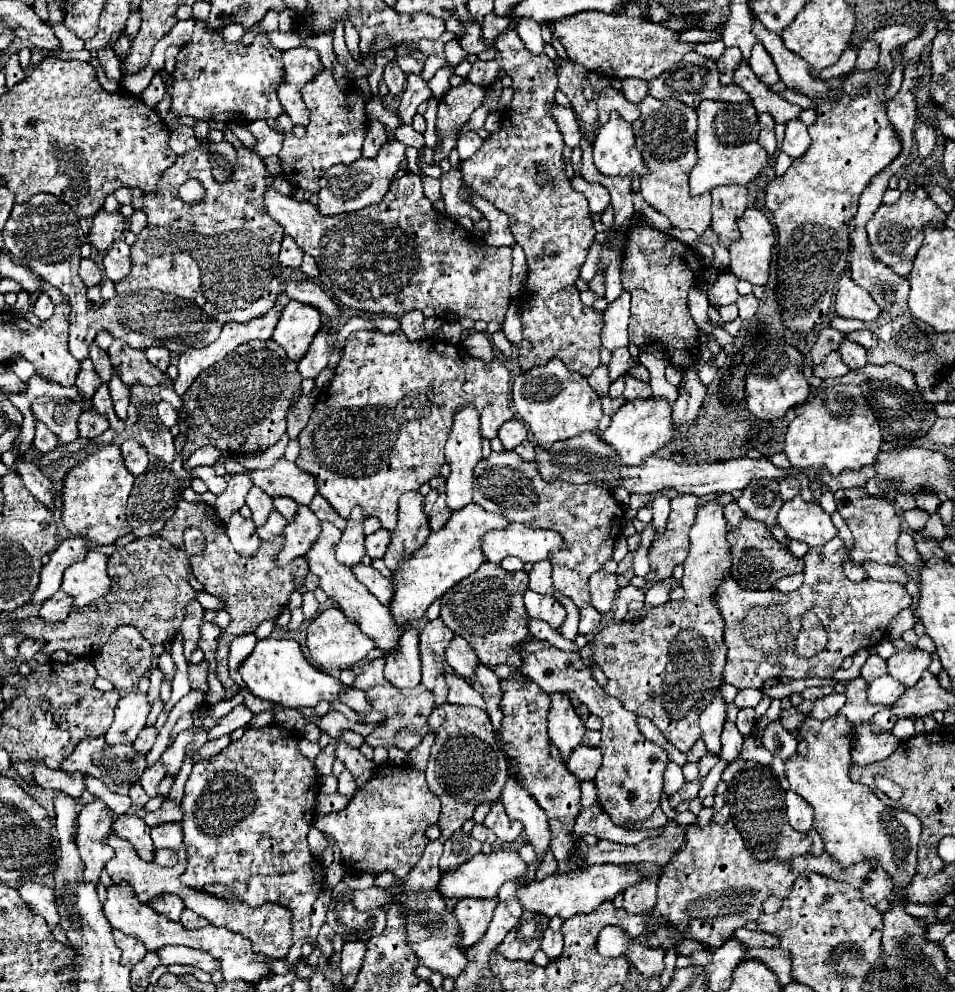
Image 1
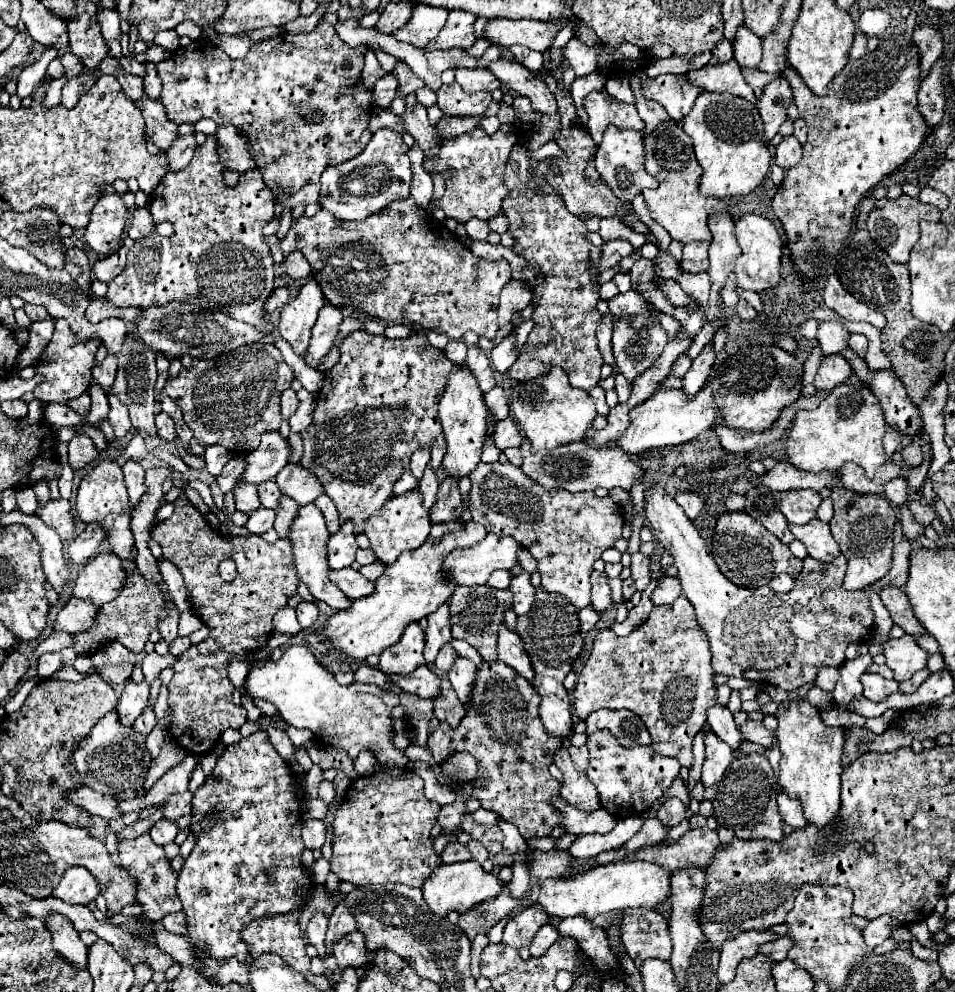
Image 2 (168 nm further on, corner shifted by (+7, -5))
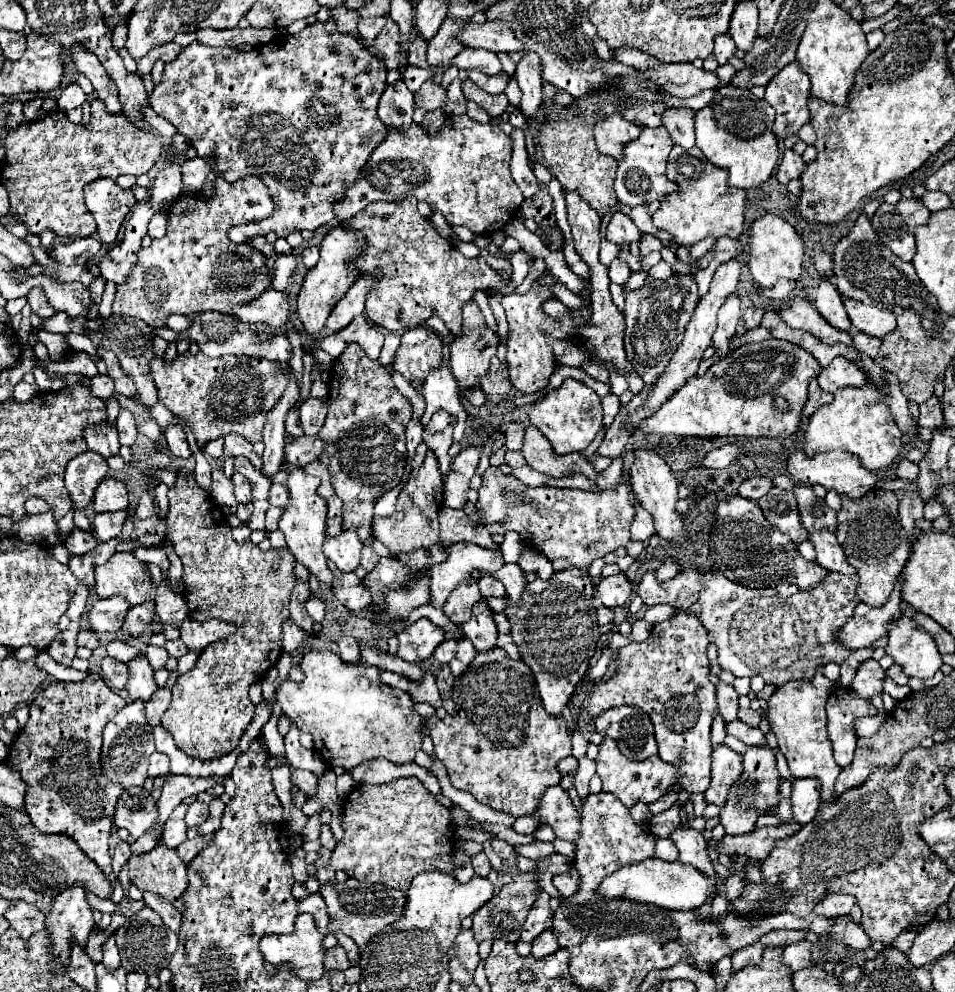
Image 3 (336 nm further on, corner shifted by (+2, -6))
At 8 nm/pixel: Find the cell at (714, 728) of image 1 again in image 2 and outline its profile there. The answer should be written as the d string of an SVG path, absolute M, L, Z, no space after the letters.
M708 732L706 734L706 760L704 760L704 766L702 766L702 778L700 782L704 784L704 788L708 786L714 786L722 780L724 772L728 770L730 762L732 762L732 748L718 740L718 736L714 732Z

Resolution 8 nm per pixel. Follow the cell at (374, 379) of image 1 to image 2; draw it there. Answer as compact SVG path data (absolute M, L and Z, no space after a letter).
M354 332L340 344L340 360L324 376L324 384L316 394L316 408L312 424L300 432L304 442L304 458L300 466L308 468L324 486L324 492L334 500L340 522L352 520L356 534L362 532L364 522L392 496L394 482L408 468L410 456L422 446L432 446L442 432L438 424L436 394L446 386L452 364L442 350L430 346L426 332L412 332L408 338L388 340L386 336L372 336L368 332Z

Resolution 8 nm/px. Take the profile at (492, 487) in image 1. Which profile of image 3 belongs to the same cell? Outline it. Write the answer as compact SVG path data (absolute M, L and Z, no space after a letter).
M491 465L483 473L475 511L491 535L517 531L527 547L539 549L551 561L555 571L577 567L583 577L587 577L589 565L595 559L613 553L617 547L625 547L631 539L629 523L633 521L633 507L629 503L629 493L631 483L625 479L619 489L607 489L603 493L547 485L529 487Z

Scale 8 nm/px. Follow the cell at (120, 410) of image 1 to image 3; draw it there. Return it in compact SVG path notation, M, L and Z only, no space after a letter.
M121 409L119 417L117 417L117 431L119 431L119 441L121 445L133 445L137 439L137 423L135 417L131 415L131 411Z

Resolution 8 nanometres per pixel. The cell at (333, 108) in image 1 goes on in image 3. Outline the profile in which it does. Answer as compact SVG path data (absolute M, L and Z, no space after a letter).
M327 21L327 23L315 23L315 25L307 25L301 33L297 35L287 35L287 37L281 37L281 39L273 39L271 43L267 45L259 45L255 47L251 53L241 53L237 51L235 47L205 47L205 45L199 45L197 41L193 41L191 45L187 45L181 55L167 63L165 65L165 71L163 71L163 83L159 83L155 87L155 91L151 93L151 107L155 105L155 113L161 115L165 121L173 123L179 133L183 133L191 145L197 149L199 155L207 157L209 153L217 153L217 169L211 173L209 181L205 181L205 187L203 187L203 195L211 195L211 187L213 187L213 179L217 173L223 173L223 177L227 181L237 181L237 179L243 179L247 175L255 175L259 177L267 189L269 189L269 195L275 203L275 209L273 209L273 215L261 223L255 223L255 225L239 225L239 227L233 227L231 229L231 241L235 243L243 243L251 237L257 237L257 235L267 235L269 231L275 231L279 237L287 237L291 231L295 229L311 229L315 231L317 227L329 223L335 215L333 215L333 209L331 209L331 201L335 201L335 197L339 197L339 185L345 185L347 181L355 181L355 177L359 177L359 169L367 163L367 157L371 155L371 151L375 149L375 145L387 135L387 125L383 125L383 121L379 121L377 117L377 101L385 89L385 65L379 57L371 55L363 43L351 35L345 35L345 33L339 33L337 31L337 25L335 21Z

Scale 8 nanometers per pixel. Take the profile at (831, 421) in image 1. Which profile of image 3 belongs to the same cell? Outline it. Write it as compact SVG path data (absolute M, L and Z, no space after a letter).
M873 385L863 387L843 387L835 393L835 399L829 405L823 405L811 415L807 429L803 451L807 457L825 451L847 451L857 455L863 465L871 471L889 467L901 449L901 431L887 409L883 393Z

